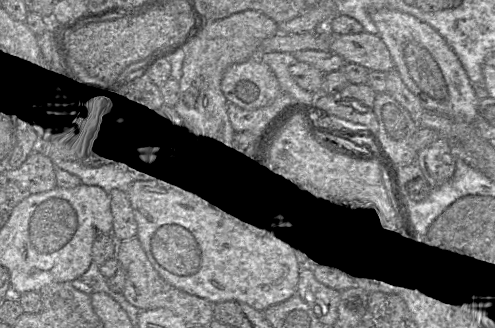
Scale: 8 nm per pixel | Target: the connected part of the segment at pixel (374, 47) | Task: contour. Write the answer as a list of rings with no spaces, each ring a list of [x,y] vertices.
[[[365,31],[359,34],[345,35],[333,33],[330,52],[341,56],[346,63],[359,64],[369,71],[388,72],[395,68],[390,52],[382,39],[378,35],[372,35]]]

